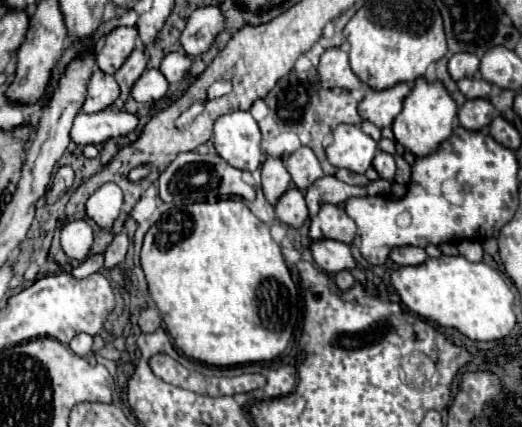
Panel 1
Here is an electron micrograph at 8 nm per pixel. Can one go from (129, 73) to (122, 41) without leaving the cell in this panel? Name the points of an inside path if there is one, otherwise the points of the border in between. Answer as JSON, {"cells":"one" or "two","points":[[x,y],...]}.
{"cells":"two","points":[[114,75],[122,67],[122,64],[126,62],[128,56],[130,56],[130,54],[132,54],[132,52],[139,45]]}

